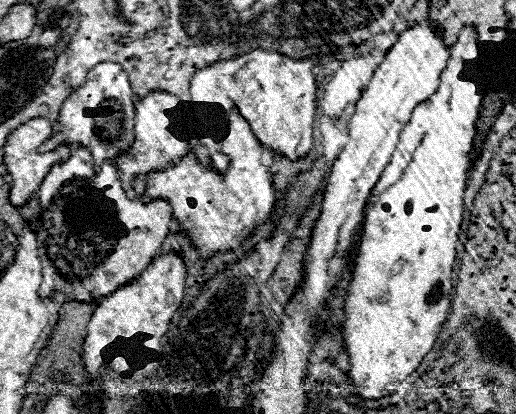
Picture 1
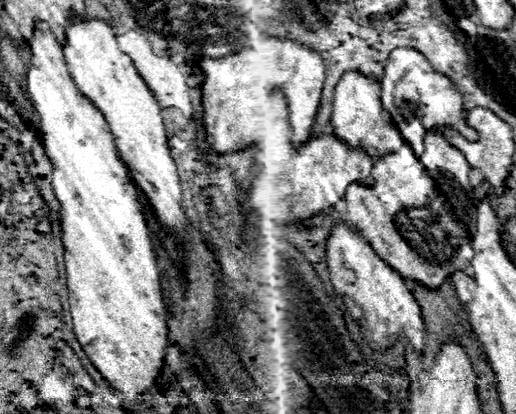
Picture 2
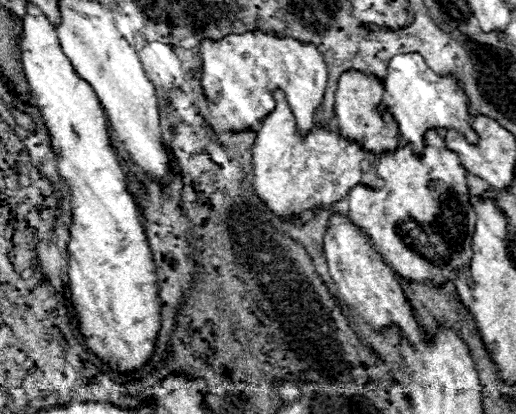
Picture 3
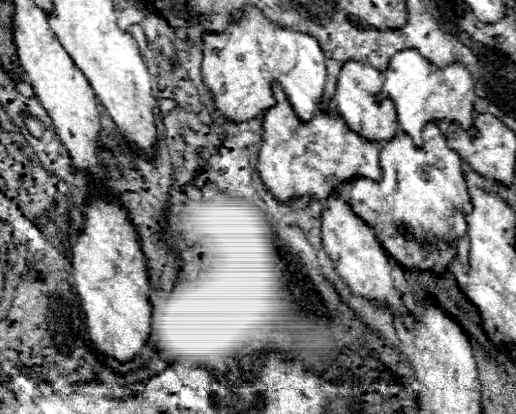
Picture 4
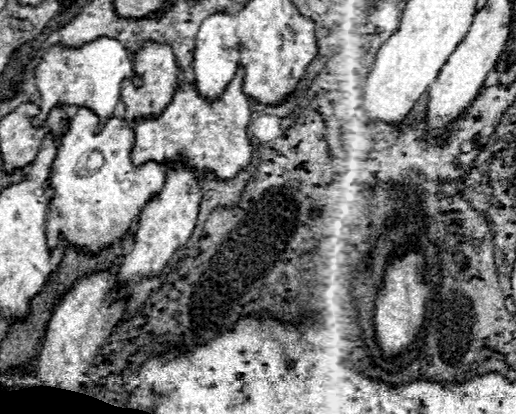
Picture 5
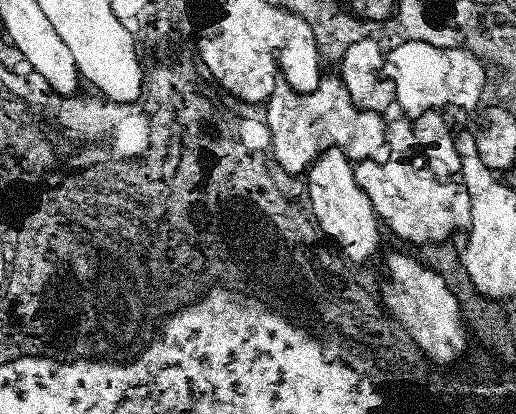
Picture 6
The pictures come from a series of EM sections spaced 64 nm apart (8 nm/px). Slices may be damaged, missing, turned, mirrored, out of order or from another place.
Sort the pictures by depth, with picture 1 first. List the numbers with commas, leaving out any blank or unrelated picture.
1, 2, 3, 4, 5, 6

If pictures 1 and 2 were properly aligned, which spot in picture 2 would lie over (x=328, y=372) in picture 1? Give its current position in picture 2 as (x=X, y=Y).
(x=188, y=381)

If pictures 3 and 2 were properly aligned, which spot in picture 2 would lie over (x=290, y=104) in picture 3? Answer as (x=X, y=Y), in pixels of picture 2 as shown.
(x=288, y=95)

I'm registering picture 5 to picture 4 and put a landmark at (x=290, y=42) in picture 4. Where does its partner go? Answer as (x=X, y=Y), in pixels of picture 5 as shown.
(x=225, y=34)

